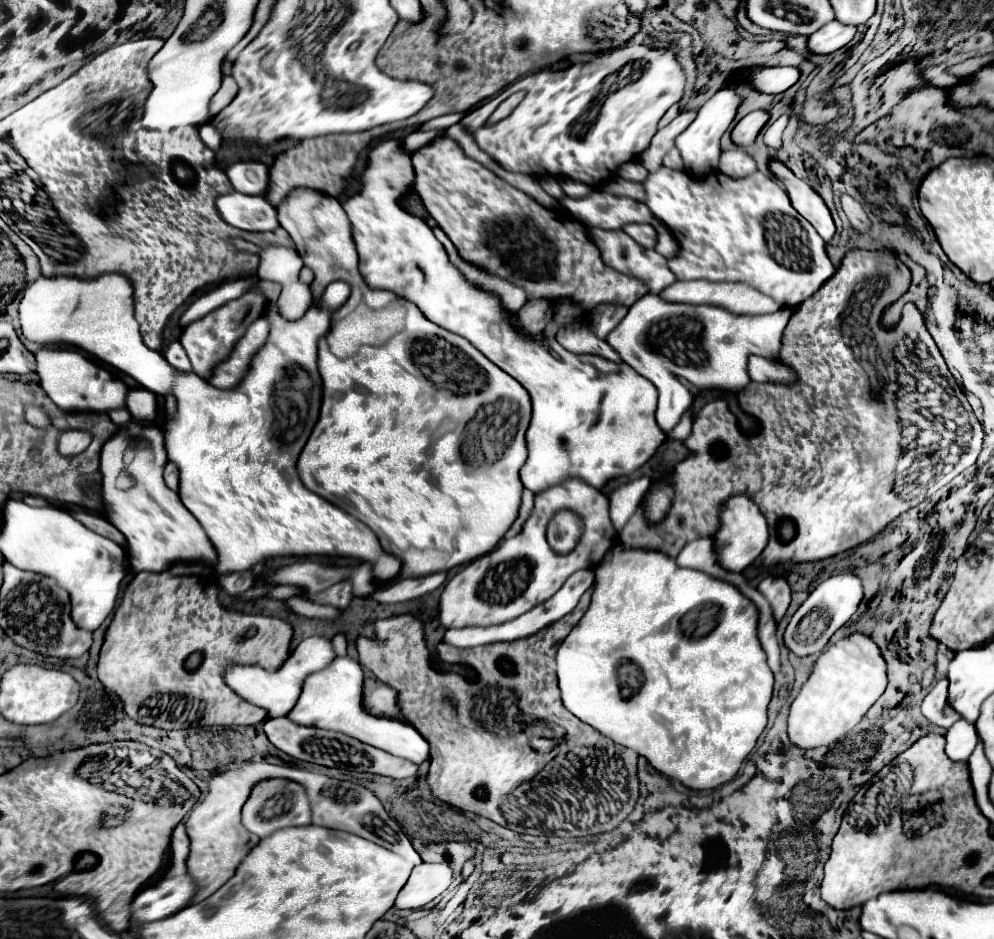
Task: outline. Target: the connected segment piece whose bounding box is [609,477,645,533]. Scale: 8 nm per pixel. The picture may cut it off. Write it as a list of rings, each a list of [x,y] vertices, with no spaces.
[[[645,477],[629,481],[629,483],[621,485],[619,489],[615,489],[611,493],[611,497],[609,497],[609,515],[611,515],[613,527],[615,527],[617,533],[623,529],[627,519],[635,513],[643,493],[645,493]]]

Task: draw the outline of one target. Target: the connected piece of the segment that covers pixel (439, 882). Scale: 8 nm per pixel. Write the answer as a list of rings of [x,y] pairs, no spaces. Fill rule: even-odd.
[[[421,863],[413,869],[407,885],[399,893],[397,909],[421,909],[445,893],[453,883],[453,871],[445,863]]]

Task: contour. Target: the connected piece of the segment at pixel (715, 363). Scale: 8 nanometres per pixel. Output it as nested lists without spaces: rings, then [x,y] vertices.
[[[647,293],[629,307],[629,313],[609,333],[607,341],[619,351],[621,361],[633,365],[635,371],[657,387],[657,423],[665,433],[669,433],[697,399],[689,385],[699,393],[743,391],[751,383],[747,373],[747,355],[777,357],[789,317],[787,309],[779,309],[771,315],[739,317],[721,307],[679,305],[659,299],[655,293]]]

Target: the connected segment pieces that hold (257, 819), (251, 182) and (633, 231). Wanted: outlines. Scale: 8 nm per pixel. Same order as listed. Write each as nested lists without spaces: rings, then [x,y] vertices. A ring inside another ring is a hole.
[[[271,779],[267,783],[259,783],[253,795],[247,799],[243,807],[243,825],[255,833],[257,837],[267,837],[277,829],[295,827],[295,825],[309,825],[311,823],[311,809],[307,803],[307,795],[303,795],[303,787],[285,779]]]
[[[237,161],[227,171],[229,181],[245,195],[259,195],[267,191],[269,167],[263,161]]]
[[[629,223],[623,227],[623,231],[627,231],[627,235],[631,235],[643,247],[655,247],[657,243],[657,231],[647,223]]]

